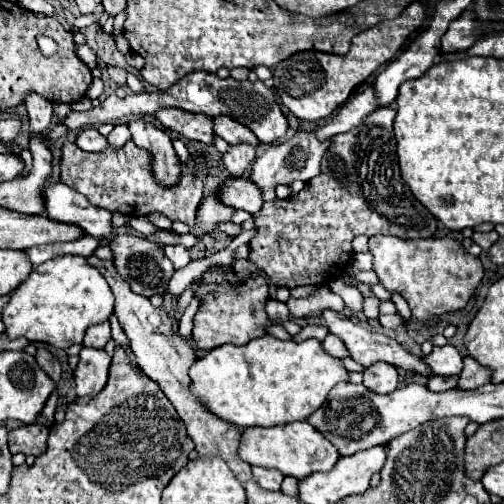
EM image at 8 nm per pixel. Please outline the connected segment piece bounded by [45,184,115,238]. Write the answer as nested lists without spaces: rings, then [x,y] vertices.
[[[65,184],[45,188],[47,216],[57,222],[77,224],[95,238],[111,238],[115,228],[111,224],[111,212],[91,206],[85,196]]]

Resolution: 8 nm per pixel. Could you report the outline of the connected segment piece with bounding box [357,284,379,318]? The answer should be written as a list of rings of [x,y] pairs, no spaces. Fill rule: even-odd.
[[[357,284],[357,288],[361,290],[363,298],[365,298],[365,308],[363,308],[363,314],[367,318],[377,318],[379,316],[379,298],[375,298],[369,290],[367,284]]]

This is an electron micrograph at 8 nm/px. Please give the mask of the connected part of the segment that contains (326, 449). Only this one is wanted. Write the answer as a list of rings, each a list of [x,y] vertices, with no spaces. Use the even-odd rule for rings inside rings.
[[[307,420],[279,424],[279,426],[271,426],[271,428],[249,426],[241,434],[241,446],[239,446],[237,454],[251,466],[273,468],[273,470],[279,470],[283,476],[295,476],[299,480],[307,478],[313,472],[331,470],[335,466],[335,462],[339,460],[337,448]]]

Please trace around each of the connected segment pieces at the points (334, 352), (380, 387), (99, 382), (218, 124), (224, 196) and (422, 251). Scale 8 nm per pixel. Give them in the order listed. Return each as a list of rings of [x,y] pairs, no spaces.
[[[327,334],[327,338],[323,340],[323,350],[325,350],[329,356],[333,356],[333,358],[345,358],[345,356],[347,356],[343,342],[341,342],[337,336],[333,336],[333,334]]]
[[[377,362],[377,364],[363,370],[363,384],[373,392],[389,394],[399,384],[399,372],[393,364]]]
[[[83,348],[75,368],[77,396],[97,396],[107,384],[111,356],[105,350]]]
[[[217,116],[215,118],[215,134],[221,136],[229,144],[249,144],[253,148],[259,148],[259,138],[243,124],[235,122],[229,116]]]
[[[239,178],[239,180],[225,180],[221,184],[221,200],[227,206],[233,206],[237,210],[247,210],[251,214],[257,214],[261,206],[265,204],[261,188],[257,188],[251,180]]]
[[[371,236],[369,252],[373,254],[373,270],[381,286],[389,294],[401,294],[415,320],[427,320],[463,308],[483,280],[481,260],[465,252],[461,242],[453,238],[403,240],[397,236]]]

